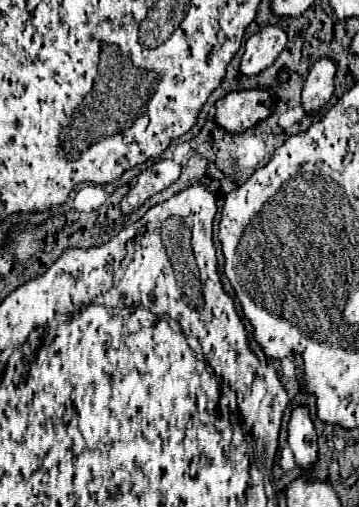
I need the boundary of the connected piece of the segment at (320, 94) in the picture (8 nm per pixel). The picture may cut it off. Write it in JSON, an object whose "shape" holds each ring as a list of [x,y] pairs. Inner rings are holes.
{"shape":[[[321,58],[309,70],[301,92],[301,106],[307,114],[323,108],[333,96],[333,78],[335,78],[335,62],[329,58]]]}

